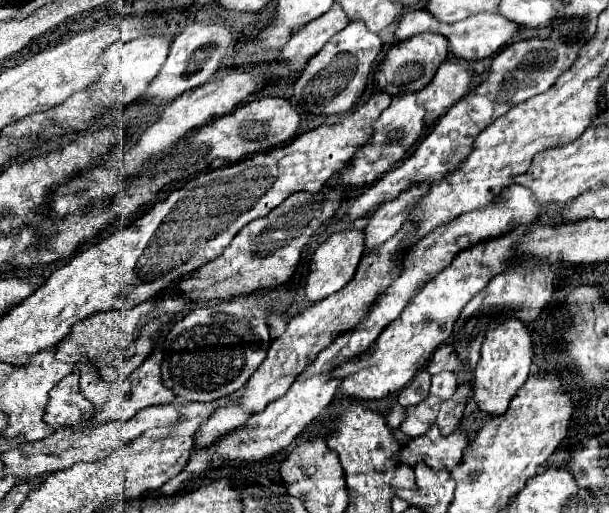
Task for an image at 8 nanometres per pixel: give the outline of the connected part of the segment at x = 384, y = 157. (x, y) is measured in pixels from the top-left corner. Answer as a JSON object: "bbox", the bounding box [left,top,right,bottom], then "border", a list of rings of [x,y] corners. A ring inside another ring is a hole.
{"bbox":[338,93,424,189],"border":[[[406,93],[392,99],[390,107],[372,123],[372,129],[374,133],[368,139],[368,145],[362,145],[354,153],[354,157],[350,159],[350,169],[338,177],[342,189],[362,187],[378,181],[384,173],[388,173],[394,167],[394,163],[402,161],[406,151],[416,143],[424,129],[424,109],[416,103],[416,93]]]}

